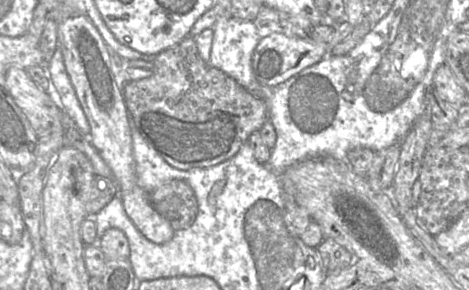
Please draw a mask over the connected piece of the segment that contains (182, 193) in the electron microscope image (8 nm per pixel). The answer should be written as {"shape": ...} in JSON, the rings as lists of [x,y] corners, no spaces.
{"shape":[[[173,179],[155,188],[150,192],[150,201],[175,232],[189,228],[198,213],[195,193],[183,180]]]}

